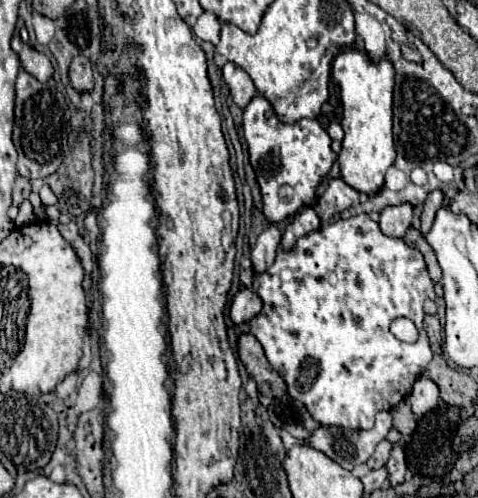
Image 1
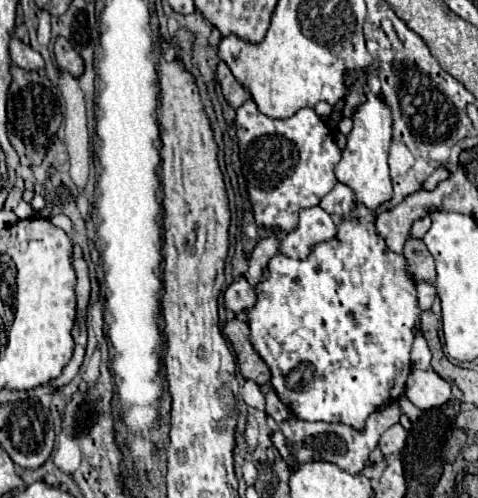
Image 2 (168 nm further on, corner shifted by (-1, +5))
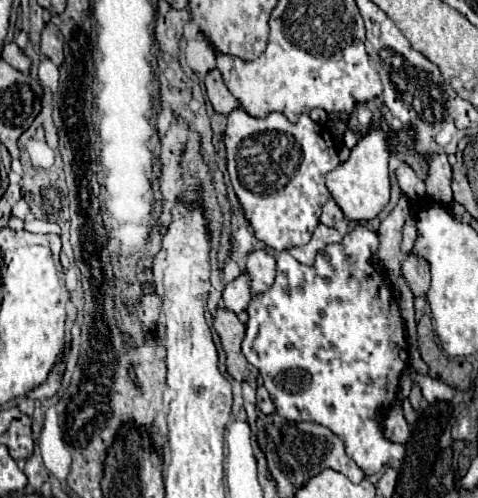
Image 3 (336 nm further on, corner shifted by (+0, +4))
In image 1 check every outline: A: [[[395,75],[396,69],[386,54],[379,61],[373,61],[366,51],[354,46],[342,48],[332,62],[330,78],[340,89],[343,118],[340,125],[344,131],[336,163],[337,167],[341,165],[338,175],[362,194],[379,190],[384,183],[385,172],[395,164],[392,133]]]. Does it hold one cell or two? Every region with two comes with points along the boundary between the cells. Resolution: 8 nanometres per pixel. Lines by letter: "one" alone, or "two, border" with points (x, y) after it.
A: one

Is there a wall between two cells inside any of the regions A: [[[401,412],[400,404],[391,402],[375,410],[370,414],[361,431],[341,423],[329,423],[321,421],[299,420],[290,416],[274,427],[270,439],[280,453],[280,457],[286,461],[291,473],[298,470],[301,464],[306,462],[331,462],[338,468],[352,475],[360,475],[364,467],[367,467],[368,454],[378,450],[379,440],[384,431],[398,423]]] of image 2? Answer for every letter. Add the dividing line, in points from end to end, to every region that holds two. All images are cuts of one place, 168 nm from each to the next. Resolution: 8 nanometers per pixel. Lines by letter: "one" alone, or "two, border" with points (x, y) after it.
A: one

